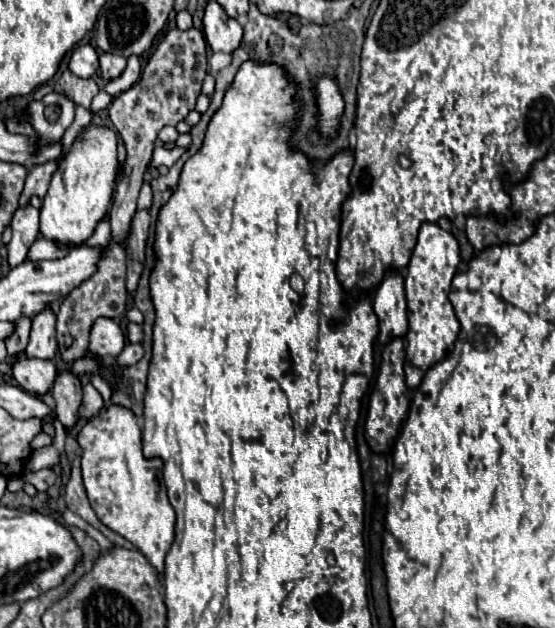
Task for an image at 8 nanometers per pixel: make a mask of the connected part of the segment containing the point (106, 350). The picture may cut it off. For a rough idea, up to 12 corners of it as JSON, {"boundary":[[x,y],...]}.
{"boundary":[[111,318],[91,326],[89,350],[117,356],[125,346],[121,328]]}

